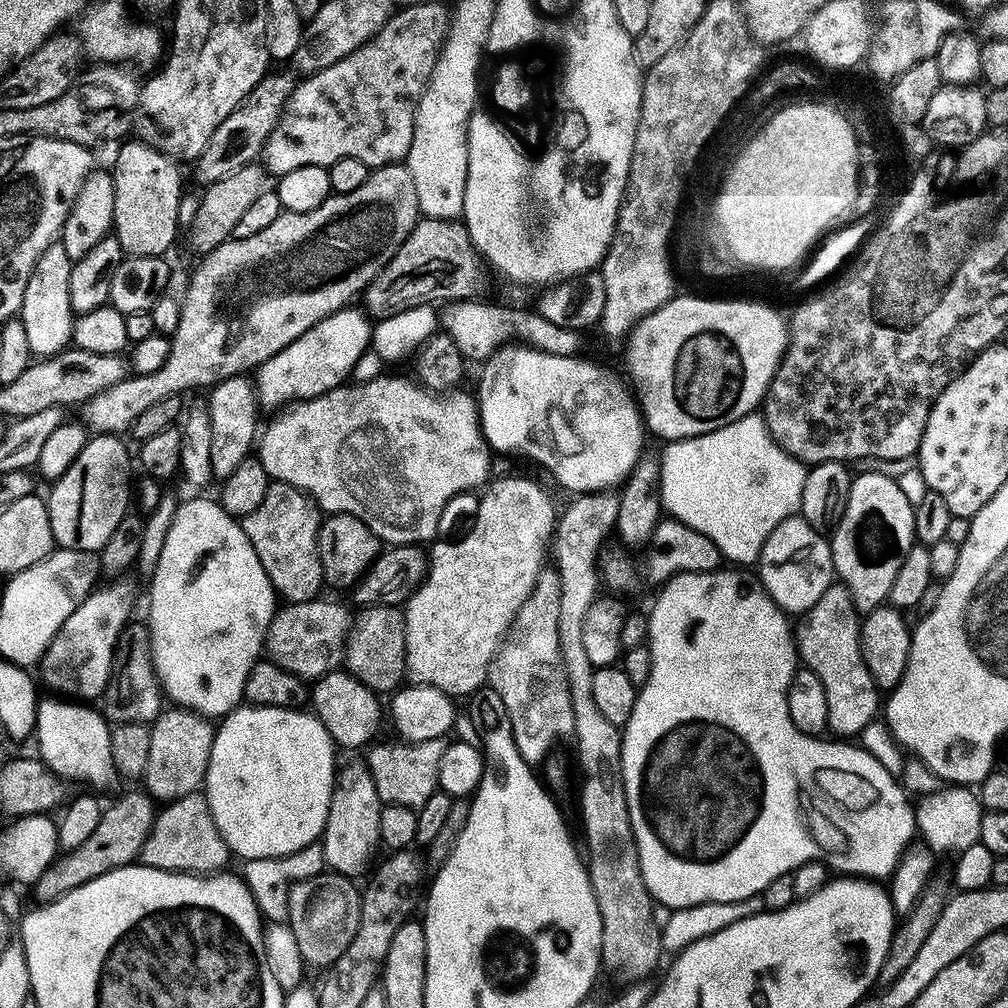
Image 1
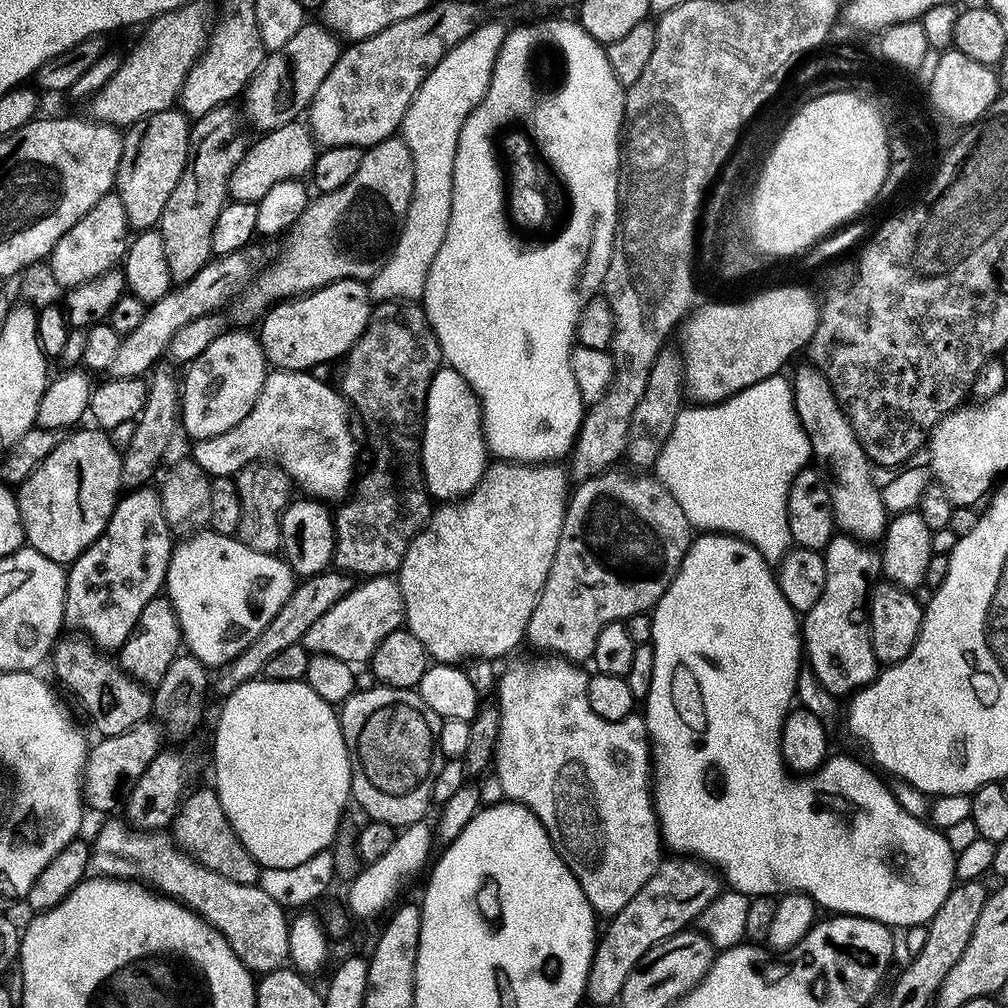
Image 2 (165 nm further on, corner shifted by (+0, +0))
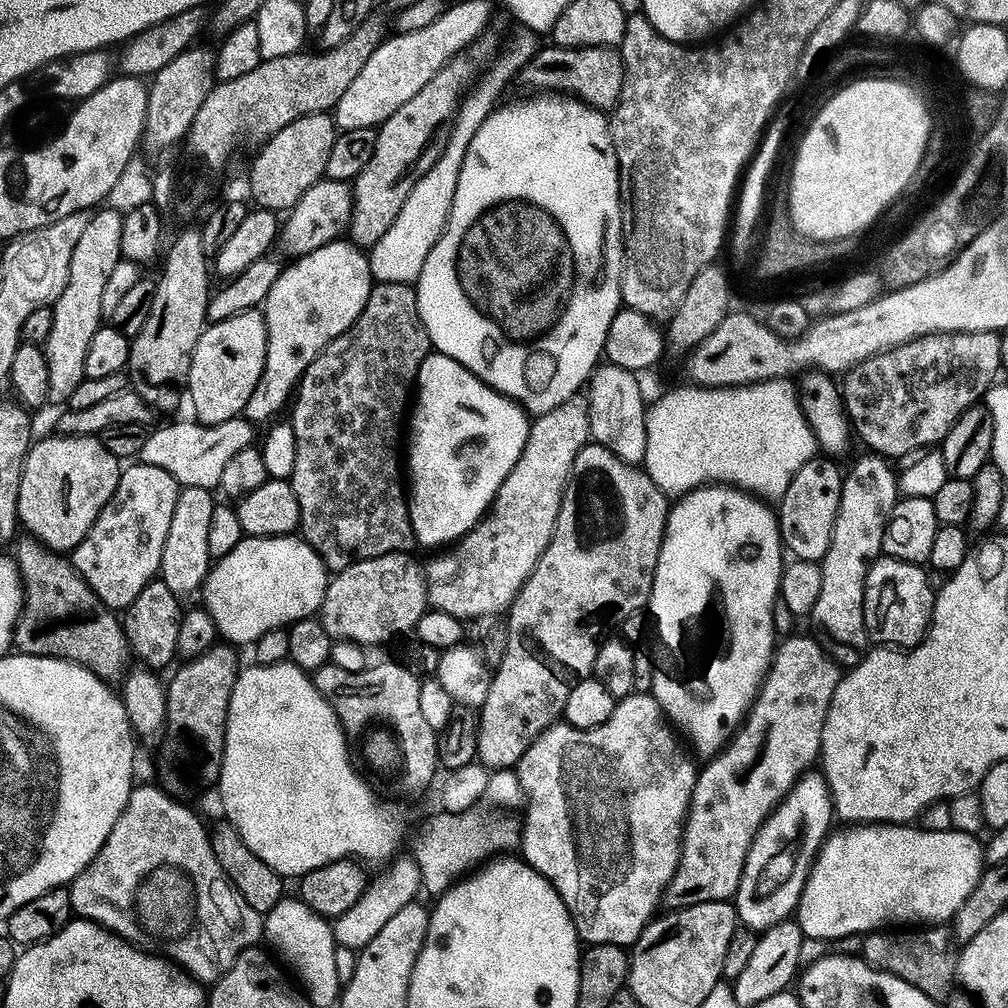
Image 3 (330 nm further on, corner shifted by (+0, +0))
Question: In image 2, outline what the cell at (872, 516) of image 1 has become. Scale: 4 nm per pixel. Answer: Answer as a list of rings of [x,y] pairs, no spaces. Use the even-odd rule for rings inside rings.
[[[804,362],[796,373],[791,373],[790,383],[796,417],[806,430],[812,456],[821,460],[817,461],[826,469],[832,485],[832,513],[836,516],[836,528],[861,542],[879,541],[888,527],[890,513],[884,505],[881,489],[872,481],[873,469],[868,455],[854,434],[830,382],[826,382],[824,375],[810,362]]]

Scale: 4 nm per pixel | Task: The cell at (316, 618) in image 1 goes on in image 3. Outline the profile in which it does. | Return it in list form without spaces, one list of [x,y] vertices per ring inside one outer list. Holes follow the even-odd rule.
[[[391,552],[378,558],[359,560],[335,573],[328,581],[328,589],[318,613],[318,619],[329,635],[340,642],[369,646],[392,640],[403,632],[411,633],[429,607],[424,568],[414,557],[407,552]]]

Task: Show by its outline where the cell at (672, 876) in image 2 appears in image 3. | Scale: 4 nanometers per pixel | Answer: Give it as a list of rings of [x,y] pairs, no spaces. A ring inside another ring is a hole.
[[[792,636],[789,640],[783,640],[779,641],[760,691],[738,730],[733,731],[728,743],[705,763],[708,765],[697,771],[692,801],[688,803],[688,815],[684,817],[678,866],[664,891],[662,904],[665,909],[685,908],[698,902],[731,901],[742,878],[746,854],[762,822],[805,771],[817,763],[822,726],[826,722],[830,698],[834,698],[842,668],[812,636]]]

